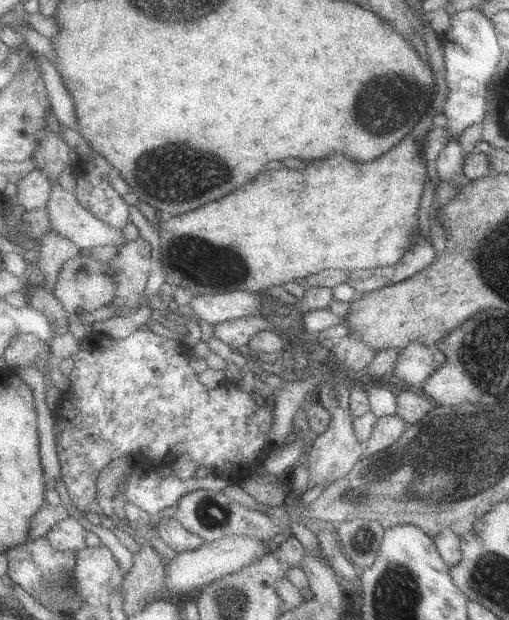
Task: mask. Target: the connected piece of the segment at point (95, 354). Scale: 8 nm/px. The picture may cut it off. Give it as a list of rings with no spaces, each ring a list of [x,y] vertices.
[[[139,327],[132,334],[126,338],[113,338],[108,334],[102,332],[91,332],[81,339],[81,347],[79,353],[76,353],[73,357],[75,361],[75,367],[71,371],[70,383],[71,388],[68,392],[62,394],[58,405],[55,408],[57,411],[57,419],[60,434],[55,437],[55,445],[57,447],[57,457],[61,467],[61,475],[63,481],[69,491],[71,502],[75,505],[79,511],[83,514],[87,513],[89,505],[91,503],[97,503],[101,501],[101,496],[97,493],[97,479],[99,475],[103,473],[103,469],[119,459],[119,457],[128,457],[133,464],[141,464],[141,467],[149,470],[159,470],[166,465],[172,465],[175,461],[179,461],[183,456],[190,456],[198,463],[199,467],[209,467],[211,472],[218,475],[223,474],[227,476],[233,483],[240,483],[245,478],[251,478],[255,473],[260,472],[265,461],[265,457],[269,455],[270,449],[274,442],[270,438],[273,428],[276,426],[276,415],[271,406],[255,404],[253,394],[251,392],[243,391],[239,384],[236,382],[229,382],[225,385],[219,385],[219,387],[210,388],[203,385],[200,380],[200,375],[195,373],[195,369],[191,367],[189,358],[194,356],[194,352],[191,347],[183,342],[174,341],[158,335],[149,327]]]

